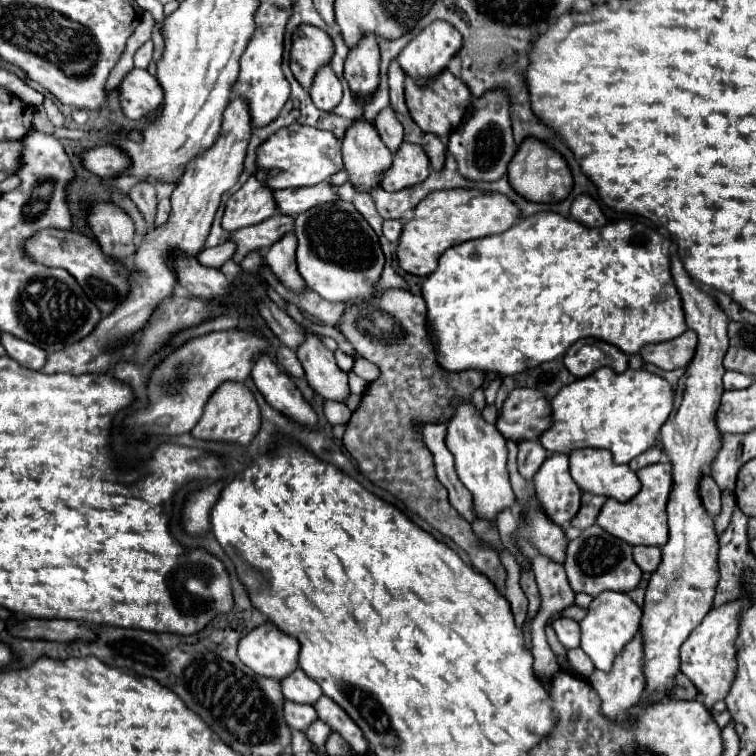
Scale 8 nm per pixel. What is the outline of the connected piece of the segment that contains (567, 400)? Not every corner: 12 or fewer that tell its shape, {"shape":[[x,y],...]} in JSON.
{"shape":[[603,367],[551,399],[549,453],[655,445],[673,389]]}

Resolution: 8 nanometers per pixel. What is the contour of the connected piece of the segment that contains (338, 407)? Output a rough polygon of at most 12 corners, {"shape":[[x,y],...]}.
{"shape":[[325,401],[325,417],[331,425],[345,425],[351,411],[343,403]]}

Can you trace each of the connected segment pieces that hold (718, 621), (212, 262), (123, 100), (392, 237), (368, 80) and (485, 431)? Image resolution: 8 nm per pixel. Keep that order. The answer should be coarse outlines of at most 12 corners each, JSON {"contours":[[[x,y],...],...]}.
{"contours":[[[735,599],[711,609],[681,645],[681,673],[711,711],[737,663]],[[231,241],[219,247],[203,249],[197,255],[205,267],[219,269],[233,257]],[[145,69],[119,83],[119,103],[129,119],[153,113],[163,89]],[[385,221],[383,235],[391,243],[397,243],[401,221]],[[363,37],[345,61],[355,99],[379,87],[379,45]],[[457,399],[447,447],[475,517],[515,505],[507,439]]]}

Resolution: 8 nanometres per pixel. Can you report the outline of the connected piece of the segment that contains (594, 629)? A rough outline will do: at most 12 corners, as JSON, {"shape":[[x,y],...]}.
{"shape":[[599,593],[579,623],[581,649],[609,671],[633,639],[641,607],[627,593]]}

